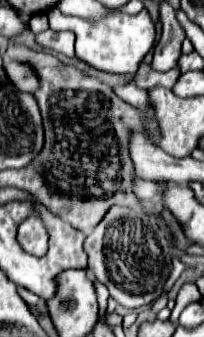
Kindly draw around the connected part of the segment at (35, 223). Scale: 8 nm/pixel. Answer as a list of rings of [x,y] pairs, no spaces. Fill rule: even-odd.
[[[32,208],[32,214],[18,226],[16,238],[28,254],[34,254],[34,256],[46,254],[46,250],[48,250],[46,224],[42,224],[42,218],[36,208]]]

